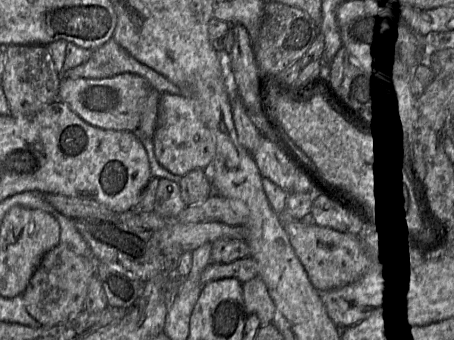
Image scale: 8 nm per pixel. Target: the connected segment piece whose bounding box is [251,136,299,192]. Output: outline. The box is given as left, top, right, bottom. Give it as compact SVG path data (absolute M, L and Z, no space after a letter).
M262 136L259 146L251 154L262 178L268 178L287 192L293 190L299 172L292 157L276 140L273 142Z

